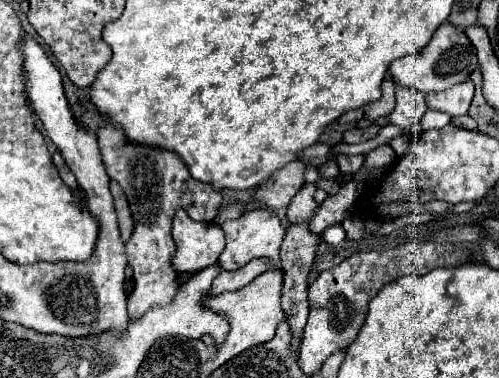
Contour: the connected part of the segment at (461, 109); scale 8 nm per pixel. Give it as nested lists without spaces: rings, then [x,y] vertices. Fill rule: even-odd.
[[[464,80],[454,88],[426,94],[426,104],[430,110],[440,110],[446,112],[450,118],[458,118],[468,112],[472,96],[474,96],[474,84],[470,80]]]

